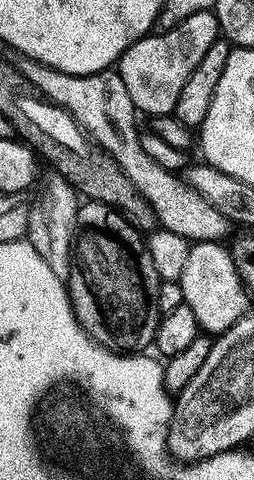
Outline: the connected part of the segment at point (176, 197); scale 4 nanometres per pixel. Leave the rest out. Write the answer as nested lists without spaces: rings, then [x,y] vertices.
[[[27,57],[19,60],[18,68],[29,88],[37,87],[41,92],[36,91],[45,100],[68,111],[88,139],[102,149],[103,154],[120,167],[122,173],[126,173],[126,177],[130,177],[134,189],[150,201],[156,222],[163,230],[201,243],[227,240],[228,218],[214,209],[214,205],[210,205],[210,201],[206,201],[206,197],[202,197],[202,193],[195,191],[179,174],[162,169],[162,165],[158,165],[158,161],[153,161],[146,154],[146,149],[142,149],[142,131],[136,128],[138,112],[134,101],[130,101],[130,93],[126,93],[126,84],[119,70],[105,69],[92,75],[71,75]]]

